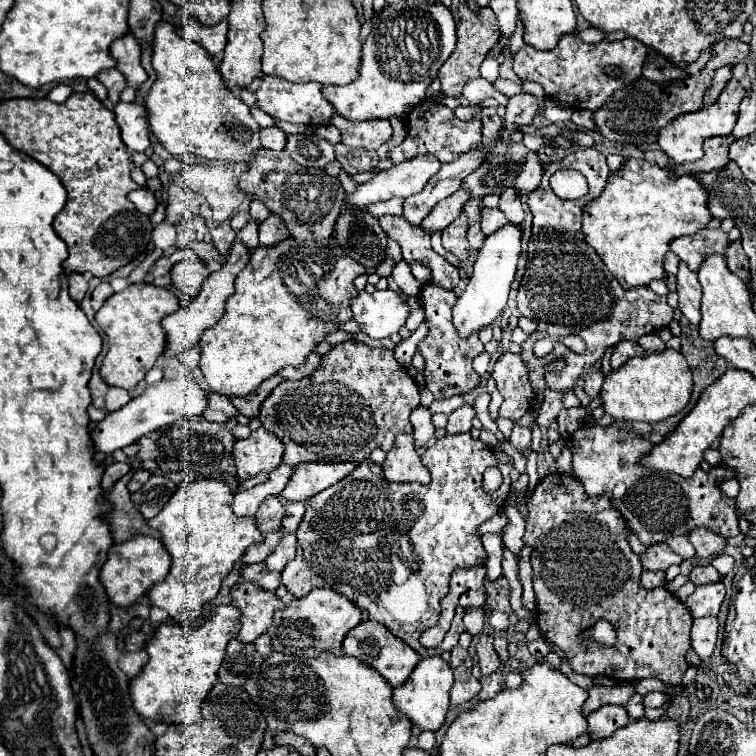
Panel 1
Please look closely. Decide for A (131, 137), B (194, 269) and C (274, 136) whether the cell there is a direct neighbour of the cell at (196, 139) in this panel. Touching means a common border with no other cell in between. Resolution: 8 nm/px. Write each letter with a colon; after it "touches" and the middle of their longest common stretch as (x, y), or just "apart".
A: touches (148, 115)
B: apart
C: touches (259, 138)

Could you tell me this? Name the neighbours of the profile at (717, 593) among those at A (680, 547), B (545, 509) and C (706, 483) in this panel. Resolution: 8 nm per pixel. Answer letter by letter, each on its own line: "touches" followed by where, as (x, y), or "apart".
A: apart
B: touches (688, 610)
C: apart

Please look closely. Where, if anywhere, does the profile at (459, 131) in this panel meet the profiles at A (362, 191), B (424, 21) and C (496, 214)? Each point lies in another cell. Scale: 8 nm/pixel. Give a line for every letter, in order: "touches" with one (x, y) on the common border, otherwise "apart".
A: touches (417, 157)
B: touches (413, 108)
C: apart

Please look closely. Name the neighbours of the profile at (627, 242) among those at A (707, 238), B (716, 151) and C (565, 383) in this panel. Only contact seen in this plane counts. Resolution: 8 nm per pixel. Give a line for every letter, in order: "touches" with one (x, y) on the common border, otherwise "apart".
A: touches (685, 234)
B: touches (681, 174)
C: touches (594, 248)

